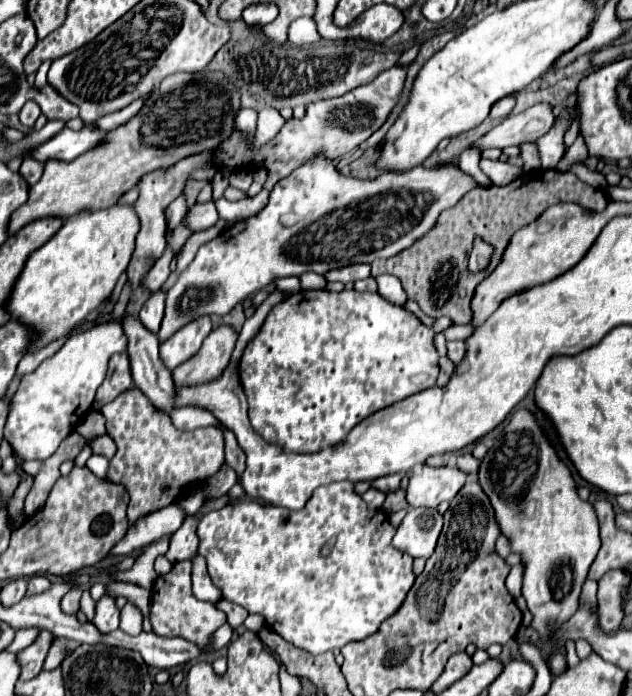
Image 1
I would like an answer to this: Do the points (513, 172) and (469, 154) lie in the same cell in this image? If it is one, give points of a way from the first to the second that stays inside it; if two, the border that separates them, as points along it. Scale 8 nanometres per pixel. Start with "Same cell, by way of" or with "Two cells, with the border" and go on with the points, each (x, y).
Two cells, with the border (481, 159), (481, 161), (479, 162), (479, 170), (482, 170), (482, 173), (490, 180), (491, 186)

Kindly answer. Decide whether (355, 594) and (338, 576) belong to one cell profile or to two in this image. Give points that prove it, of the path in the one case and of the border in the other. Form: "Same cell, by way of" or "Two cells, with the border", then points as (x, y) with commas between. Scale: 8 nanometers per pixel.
Same cell, by way of (349, 586)

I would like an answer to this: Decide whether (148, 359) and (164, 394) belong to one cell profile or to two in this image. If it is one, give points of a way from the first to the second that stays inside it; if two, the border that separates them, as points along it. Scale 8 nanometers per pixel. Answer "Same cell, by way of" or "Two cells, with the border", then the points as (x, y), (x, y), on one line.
Same cell, by way of (158, 394)

